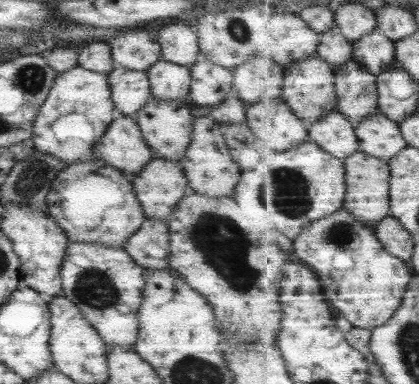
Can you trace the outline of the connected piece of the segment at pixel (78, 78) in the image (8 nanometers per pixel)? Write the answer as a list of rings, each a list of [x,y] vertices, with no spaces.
[[[80,65],[68,69],[64,74],[59,73],[55,78],[48,96],[42,103],[42,108],[39,109],[39,113],[35,118],[35,126],[32,129],[33,148],[38,152],[49,152],[53,154],[52,150],[43,150],[44,146],[52,146],[54,150],[58,150],[58,140],[54,138],[54,132],[52,128],[46,128],[46,124],[58,120],[60,116],[64,114],[70,114],[70,112],[80,112],[80,114],[86,114],[88,122],[94,126],[96,130],[96,140],[100,138],[108,128],[108,125],[115,119],[116,108],[113,100],[111,99],[111,90],[108,80],[108,75],[100,72],[92,72],[86,68],[82,68]]]

